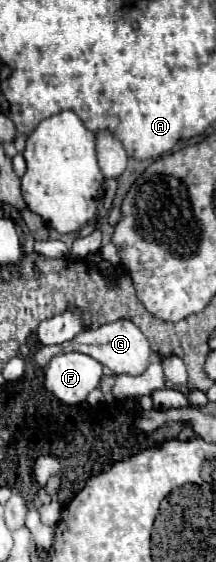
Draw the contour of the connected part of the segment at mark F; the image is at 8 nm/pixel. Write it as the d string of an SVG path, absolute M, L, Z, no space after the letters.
M61 353L45 371L45 387L63 403L77 405L99 387L103 365L85 353Z

